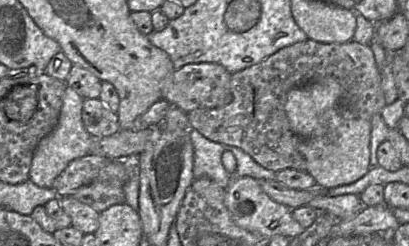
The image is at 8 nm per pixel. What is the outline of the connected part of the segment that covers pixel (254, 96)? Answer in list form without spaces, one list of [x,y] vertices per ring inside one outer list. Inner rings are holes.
[[[307,39],[305,41],[298,42],[293,45],[284,47],[278,50],[276,53],[270,55],[260,63],[257,63],[253,66],[247,67],[241,71],[231,74],[230,90],[232,94],[232,101],[229,104],[222,107],[197,108],[188,112],[187,117],[188,117],[189,125],[190,127],[197,130],[201,135],[203,135],[205,138],[207,138],[210,141],[214,141],[225,145],[231,145],[241,149],[245,153],[249,154],[259,165],[261,165],[266,169],[272,170],[274,172],[278,172],[285,168],[292,168],[296,170],[306,171],[306,161],[300,152],[300,140],[298,136],[291,129],[285,112],[286,97],[290,90],[294,88],[303,87],[305,85],[310,85],[325,77],[333,77],[340,83],[342,88],[341,107],[343,107],[346,111],[349,111],[349,113],[355,117],[370,120],[375,114],[379,114],[381,110],[386,106],[384,94],[381,88],[380,71],[376,65],[374,54],[370,46],[362,45],[355,41],[350,41],[346,43],[321,43],[321,42],[314,41],[312,39]]]

